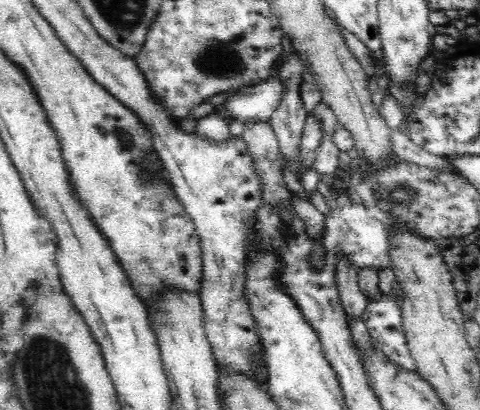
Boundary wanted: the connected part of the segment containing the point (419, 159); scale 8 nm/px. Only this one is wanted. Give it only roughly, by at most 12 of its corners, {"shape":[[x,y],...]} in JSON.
{"shape":[[390,129],[397,158],[430,169],[458,173],[444,157],[414,144],[407,133]]}

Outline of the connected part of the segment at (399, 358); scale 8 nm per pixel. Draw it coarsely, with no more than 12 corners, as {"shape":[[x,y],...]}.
{"shape":[[381,292],[360,318],[371,347],[416,372],[401,304]]}

